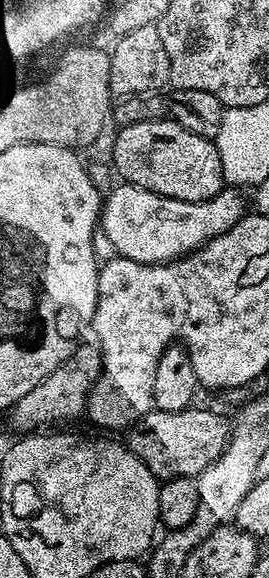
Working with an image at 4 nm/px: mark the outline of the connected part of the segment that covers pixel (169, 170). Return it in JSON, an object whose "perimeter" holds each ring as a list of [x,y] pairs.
{"perimeter":[[[169,119],[124,124],[114,140],[114,168],[128,184],[180,202],[204,202],[223,191],[222,163],[213,139],[192,134]]]}

